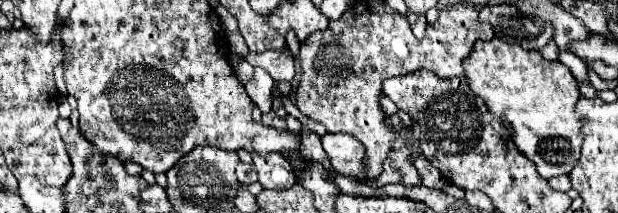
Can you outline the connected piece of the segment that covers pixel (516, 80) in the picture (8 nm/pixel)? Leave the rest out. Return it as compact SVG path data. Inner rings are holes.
M494 37L492 41L476 41L470 57L464 61L464 71L470 89L478 93L486 101L488 109L504 121L516 147L536 163L540 177L550 179L564 173L568 175L574 169L580 159L584 135L580 115L576 113L576 103L580 99L578 83L566 65L562 65L560 61L548 61L538 51L526 51L518 45L506 45L506 41L498 41L498 37Z

